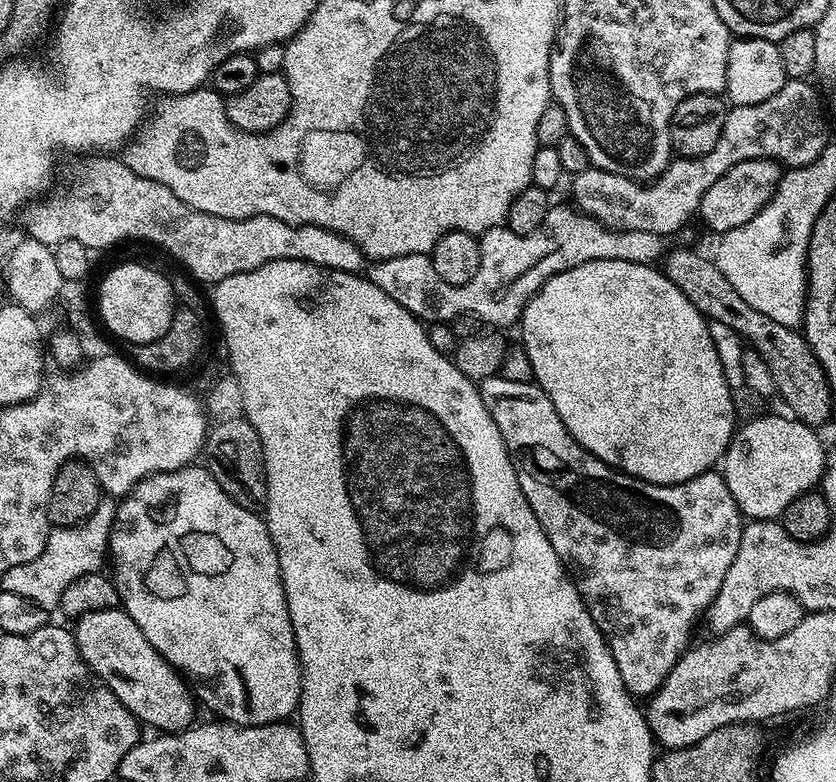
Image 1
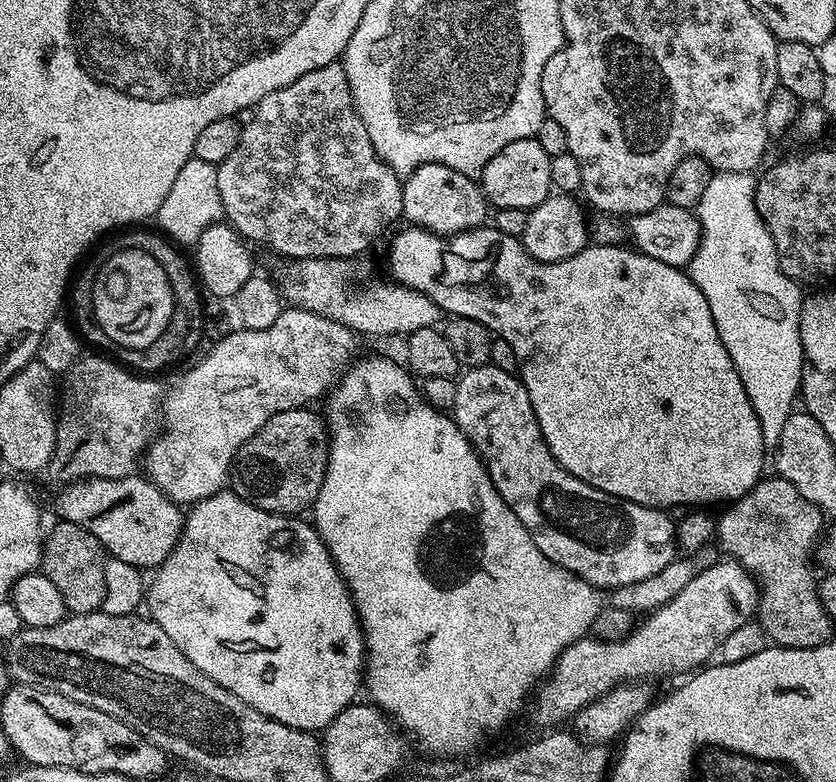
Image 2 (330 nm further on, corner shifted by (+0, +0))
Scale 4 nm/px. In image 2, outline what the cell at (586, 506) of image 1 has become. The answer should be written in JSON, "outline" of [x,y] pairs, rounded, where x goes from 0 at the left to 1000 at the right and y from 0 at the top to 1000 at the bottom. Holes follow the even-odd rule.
{"outline":[[[587,463],[572,468],[571,471],[559,472],[559,474],[545,486],[543,519],[538,523],[538,527],[544,536],[545,543],[553,550],[553,555],[557,555],[557,560],[565,568],[565,572],[568,573],[571,581],[574,582],[575,588],[579,590],[579,596],[583,598],[586,611],[596,627],[596,632],[600,632],[605,647],[610,647],[610,652],[615,652],[615,657],[620,657],[620,668],[624,668],[624,673],[629,673],[629,678],[636,682],[644,703],[648,703],[648,708],[653,708],[653,714],[658,714],[658,719],[663,719],[667,724],[682,729],[691,739],[700,742],[711,752],[719,754],[733,752],[733,754],[740,754],[755,747],[767,747],[770,742],[782,739],[782,734],[787,734],[801,717],[810,715],[810,671],[806,669],[805,662],[803,665],[803,662],[799,661],[803,659],[800,659],[798,653],[788,650],[779,650],[778,647],[768,647],[763,642],[740,639],[738,634],[731,634],[720,627],[715,627],[711,621],[706,621],[701,616],[696,616],[696,611],[687,611],[687,606],[678,604],[677,600],[665,590],[663,581],[658,581],[658,575],[648,560],[646,546],[641,538],[641,531],[639,529],[639,519],[634,519],[634,504],[629,504],[629,494],[622,486],[621,480],[600,473],[596,468],[587,465]]]}

